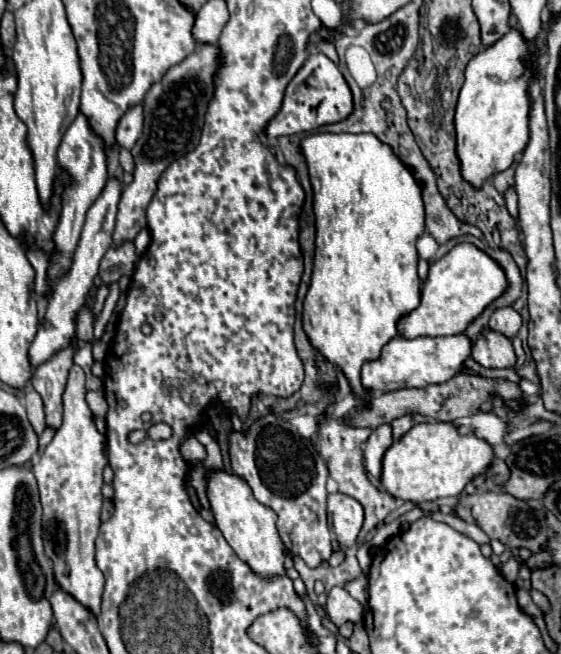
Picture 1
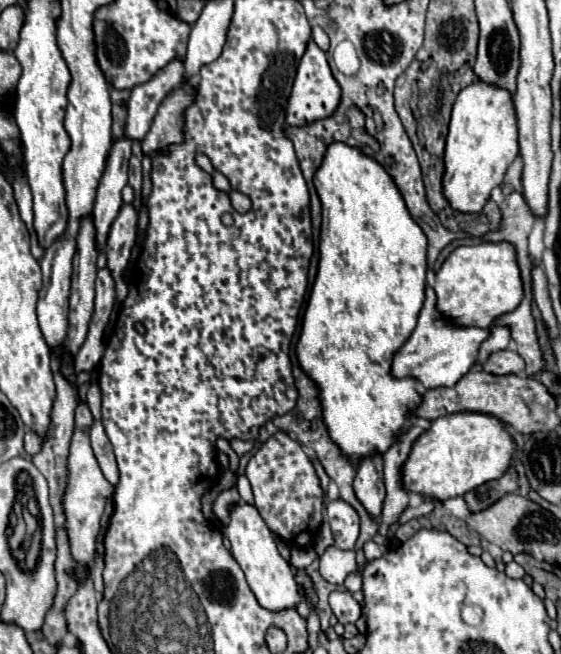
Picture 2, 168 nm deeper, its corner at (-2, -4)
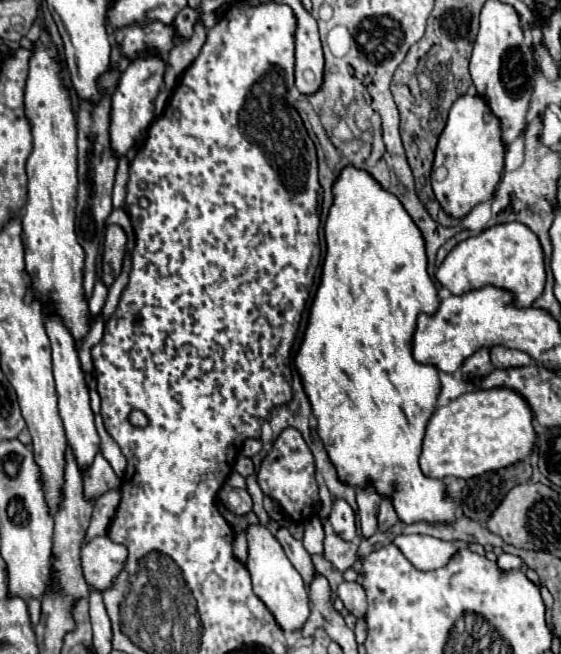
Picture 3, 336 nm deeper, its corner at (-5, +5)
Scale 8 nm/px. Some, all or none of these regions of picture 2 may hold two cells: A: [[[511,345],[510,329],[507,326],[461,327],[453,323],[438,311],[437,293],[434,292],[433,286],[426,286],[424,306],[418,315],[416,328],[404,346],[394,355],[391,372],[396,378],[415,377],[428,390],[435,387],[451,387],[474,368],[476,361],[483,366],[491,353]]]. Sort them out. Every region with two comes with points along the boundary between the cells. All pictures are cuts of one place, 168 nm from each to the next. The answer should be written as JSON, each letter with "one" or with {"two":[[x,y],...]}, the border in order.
{"A":{"two":[[491,328],[489,335],[479,345],[477,360]]}}

